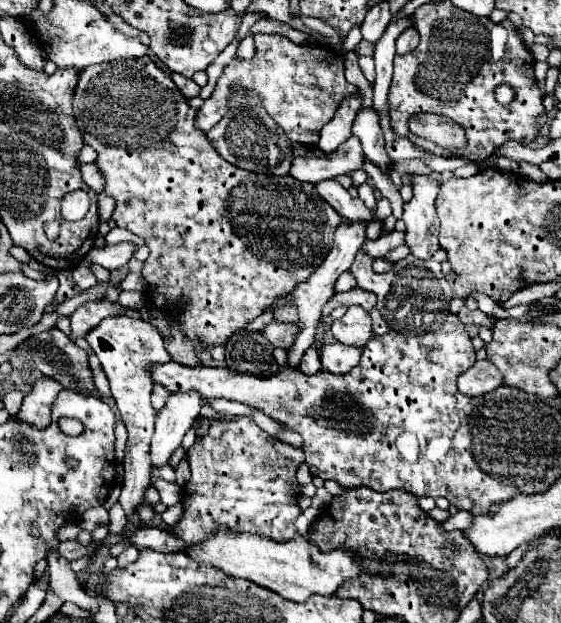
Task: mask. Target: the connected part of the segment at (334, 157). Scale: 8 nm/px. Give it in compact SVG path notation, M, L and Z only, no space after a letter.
M351 135L337 151L325 153L315 147L307 147L305 155L297 155L293 159L289 175L299 181L319 183L325 179L333 179L337 175L347 175L355 169L363 167L363 151L361 143L355 135Z

